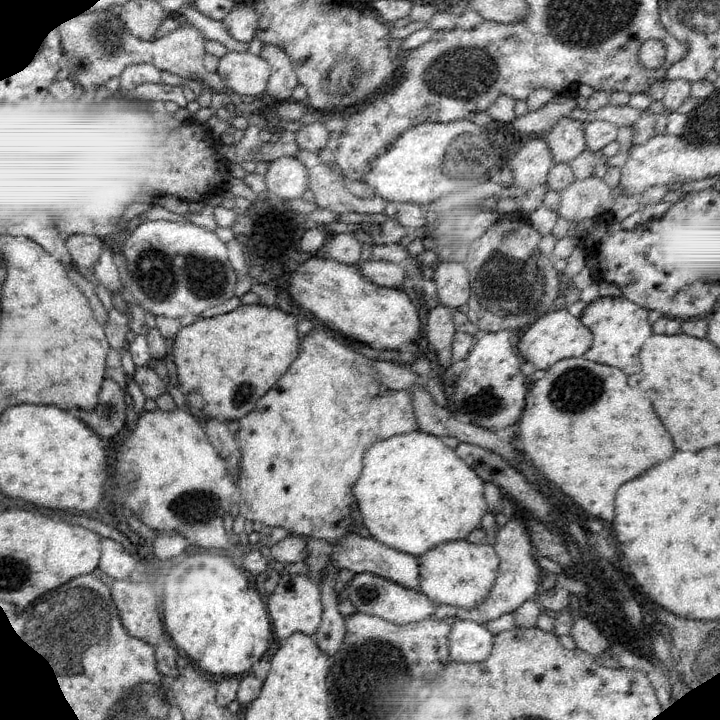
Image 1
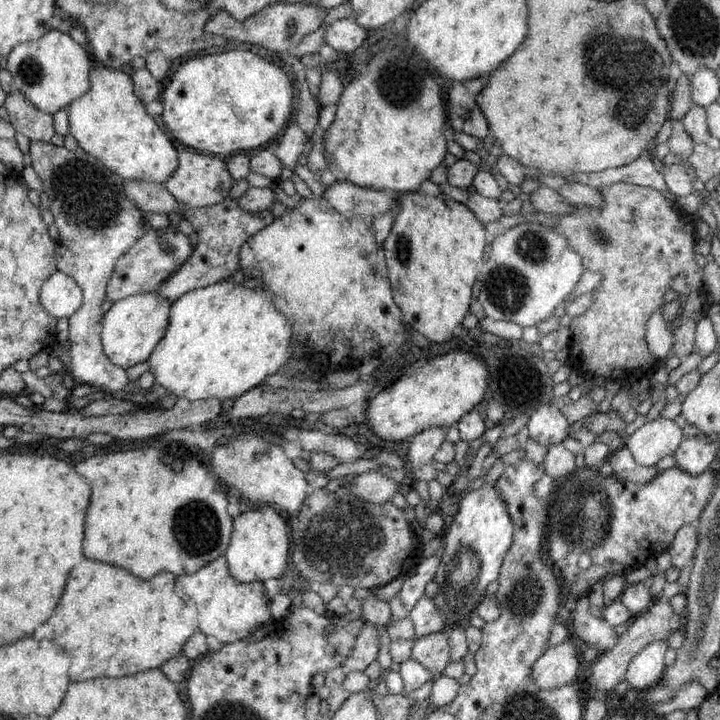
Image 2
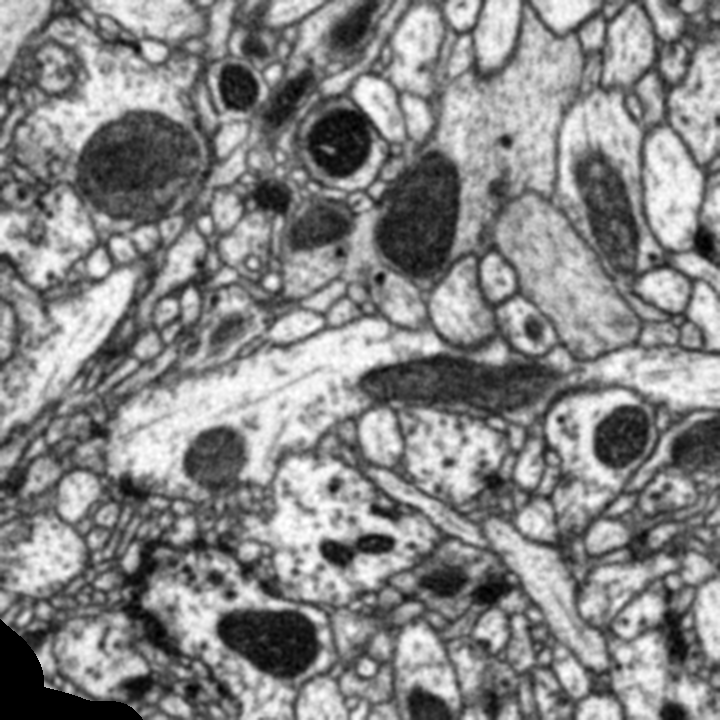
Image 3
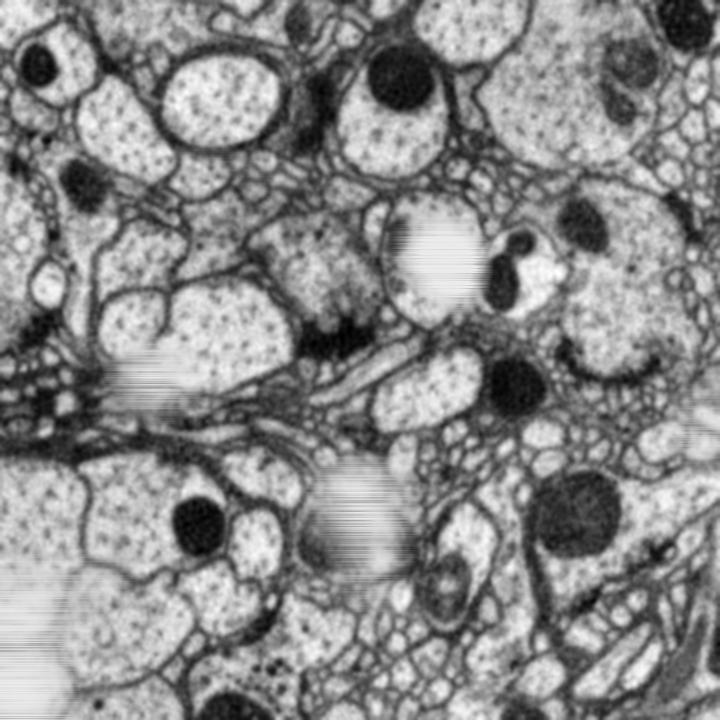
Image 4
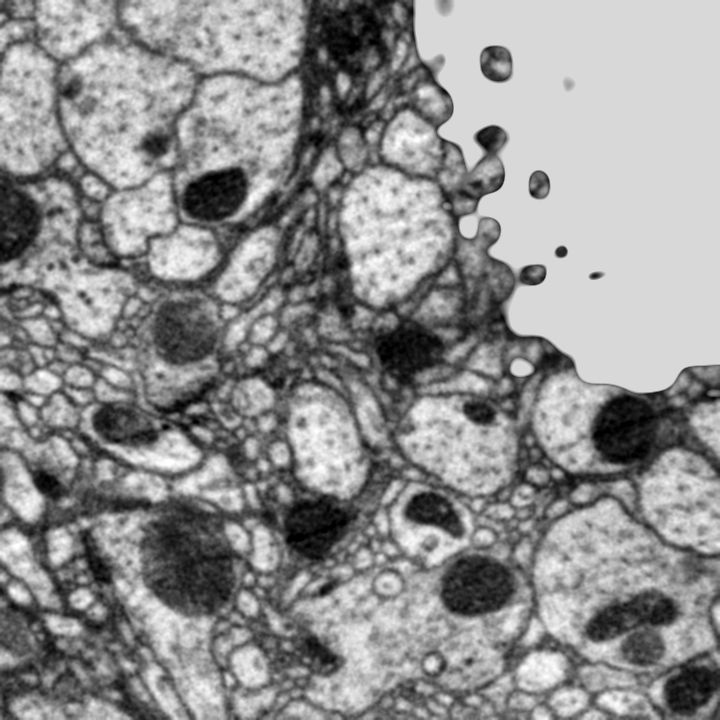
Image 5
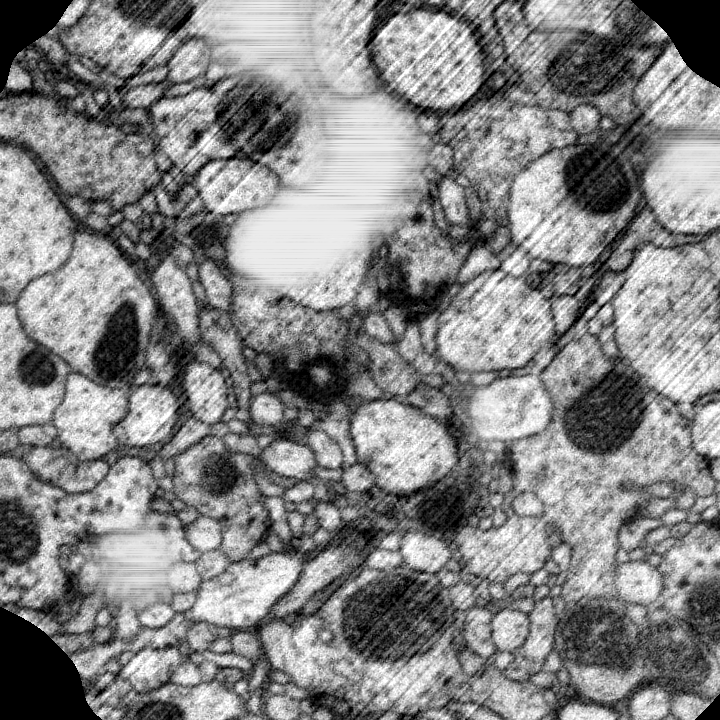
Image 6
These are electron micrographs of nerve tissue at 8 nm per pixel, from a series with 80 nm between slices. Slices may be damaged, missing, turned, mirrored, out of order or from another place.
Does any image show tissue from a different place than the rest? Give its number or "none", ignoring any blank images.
3

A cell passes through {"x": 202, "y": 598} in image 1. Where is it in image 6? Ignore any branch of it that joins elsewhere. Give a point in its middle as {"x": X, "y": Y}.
{"x": 429, "y": 60}

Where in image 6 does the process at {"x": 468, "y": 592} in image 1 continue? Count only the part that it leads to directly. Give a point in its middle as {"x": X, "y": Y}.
{"x": 232, "y": 186}

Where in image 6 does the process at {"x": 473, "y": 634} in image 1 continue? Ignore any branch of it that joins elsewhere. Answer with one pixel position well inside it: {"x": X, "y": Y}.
{"x": 192, "y": 59}

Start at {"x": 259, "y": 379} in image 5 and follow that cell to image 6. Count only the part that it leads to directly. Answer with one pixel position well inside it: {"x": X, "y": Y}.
{"x": 288, "y": 458}

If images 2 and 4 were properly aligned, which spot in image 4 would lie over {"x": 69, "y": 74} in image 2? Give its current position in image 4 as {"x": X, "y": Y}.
{"x": 74, "y": 73}

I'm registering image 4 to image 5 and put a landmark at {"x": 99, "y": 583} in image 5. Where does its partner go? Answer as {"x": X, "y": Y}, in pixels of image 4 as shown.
{"x": 608, "y": 600}

